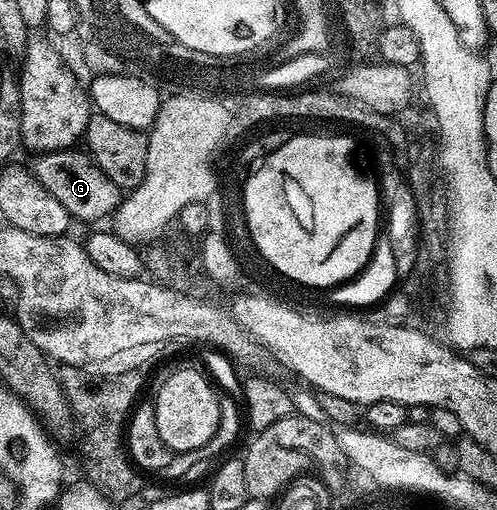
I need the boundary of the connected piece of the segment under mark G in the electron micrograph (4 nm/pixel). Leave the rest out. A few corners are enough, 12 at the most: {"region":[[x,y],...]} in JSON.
{"region":[[77,147],[39,155],[34,177],[75,221],[113,217],[123,189]]}

